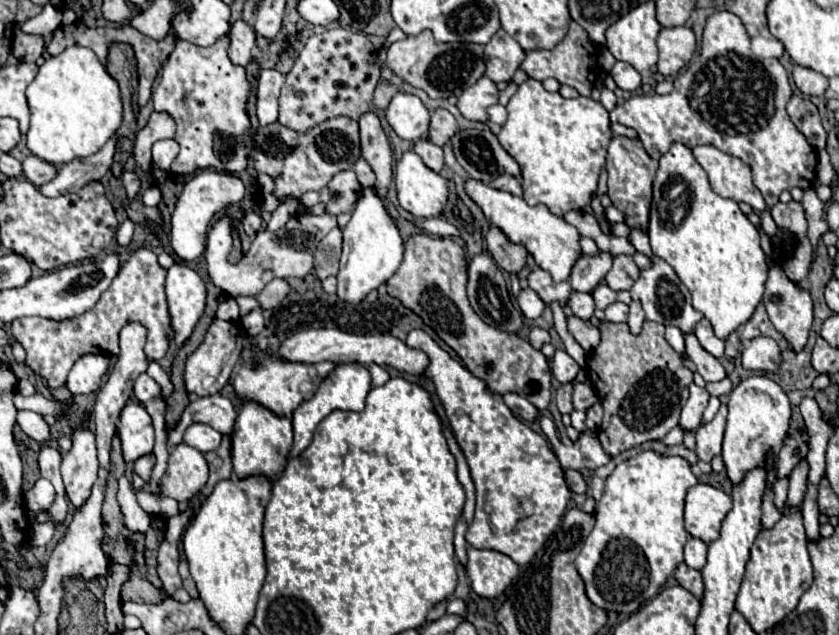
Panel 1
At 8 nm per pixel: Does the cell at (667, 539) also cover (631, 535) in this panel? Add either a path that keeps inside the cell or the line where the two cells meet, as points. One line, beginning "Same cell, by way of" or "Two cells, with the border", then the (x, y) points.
Same cell, by way of (649, 532)

